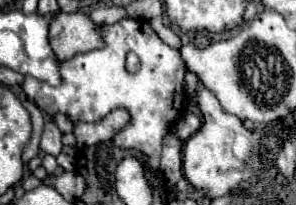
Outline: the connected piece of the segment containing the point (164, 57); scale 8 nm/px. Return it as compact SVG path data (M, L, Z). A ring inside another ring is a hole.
M123 18L111 26L101 26L103 48L77 54L61 64L61 84L49 86L33 76L25 76L23 90L43 112L49 116L63 112L73 122L99 122L113 108L125 108L131 112L131 126L127 128L127 140L117 140L121 148L137 148L147 154L151 168L159 170L163 136L183 116L183 70L185 62L177 48L167 46L147 22ZM135 52L141 60L137 74L127 74L125 54ZM167 94L169 94L169 118L167 118Z

